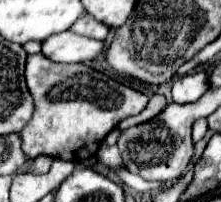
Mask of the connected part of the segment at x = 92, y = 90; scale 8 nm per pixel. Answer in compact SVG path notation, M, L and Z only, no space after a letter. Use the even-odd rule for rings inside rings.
M43 53L27 57L25 81L35 103L31 123L27 123L27 127L23 127L21 131L23 151L27 151L29 157L49 155L73 163L91 159L91 155L97 153L107 133L115 129L125 117L141 113L149 101L143 93L133 91L83 63L63 65L47 59ZM75 75L79 75L79 81L63 85Z

